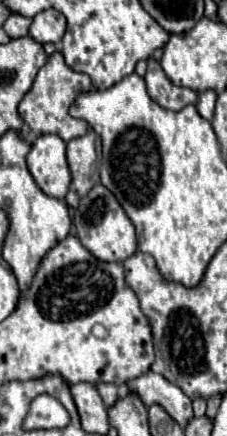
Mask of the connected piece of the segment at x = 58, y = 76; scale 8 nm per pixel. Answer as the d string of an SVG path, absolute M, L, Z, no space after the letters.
M56 51L54 55L48 57L46 65L38 71L36 81L32 85L32 89L26 93L26 97L20 101L18 105L18 113L22 117L22 121L36 133L36 135L44 135L44 133L54 133L58 137L62 137L64 141L82 137L88 131L88 123L82 119L74 119L68 115L70 105L74 103L74 99L80 93L92 91L92 83L90 77L84 73L78 73L74 69L70 69L64 63L64 57Z

